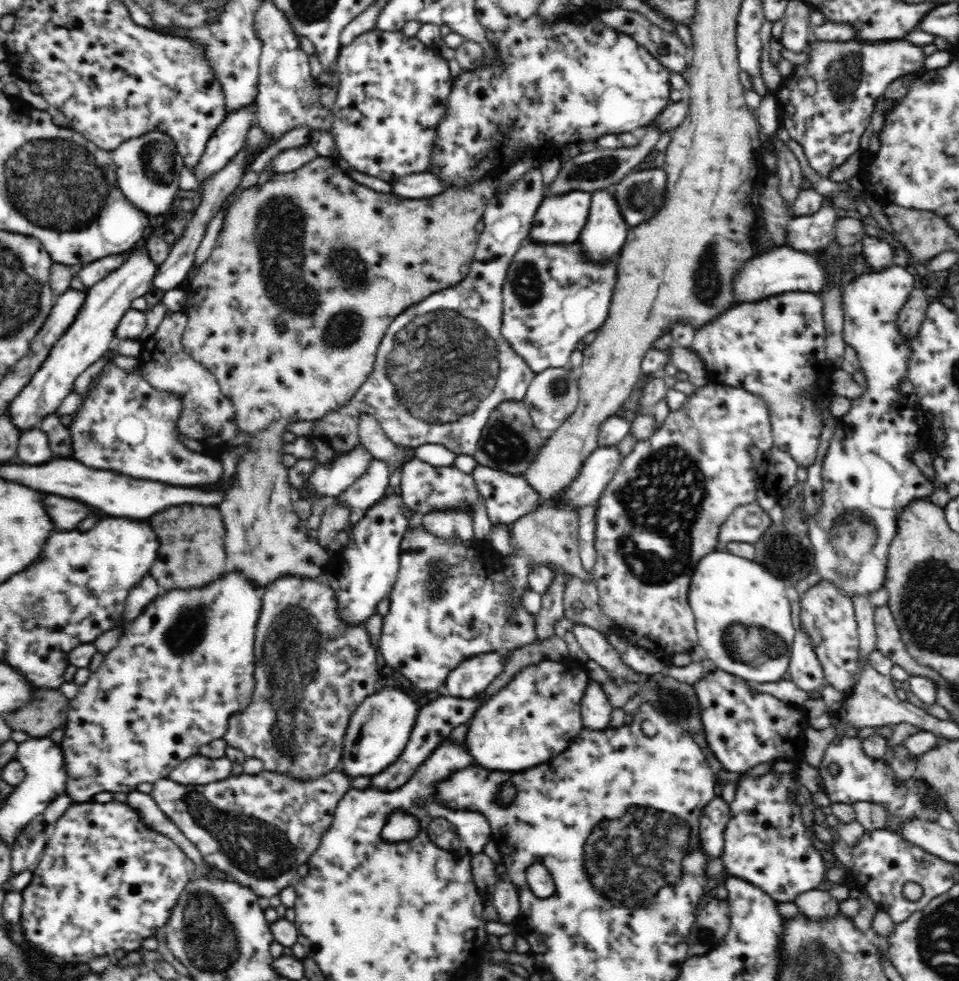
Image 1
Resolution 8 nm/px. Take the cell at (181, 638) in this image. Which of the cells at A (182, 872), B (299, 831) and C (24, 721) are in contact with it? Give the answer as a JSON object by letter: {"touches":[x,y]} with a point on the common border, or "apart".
{"A":{"touches":[82,802]},"B":{"touches":[159,779]},"C":{"touches":[67,710]}}

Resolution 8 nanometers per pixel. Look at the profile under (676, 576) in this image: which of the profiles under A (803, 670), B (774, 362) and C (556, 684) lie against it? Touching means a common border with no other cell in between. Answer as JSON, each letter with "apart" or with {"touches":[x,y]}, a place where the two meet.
{"A":"apart","B":{"touches":[755,396]},"C":"apart"}

